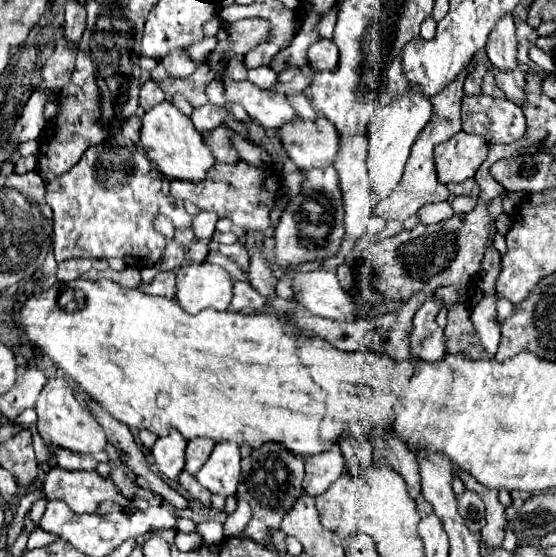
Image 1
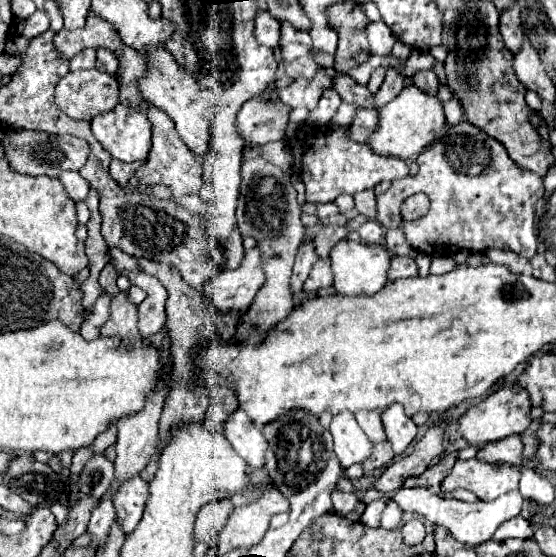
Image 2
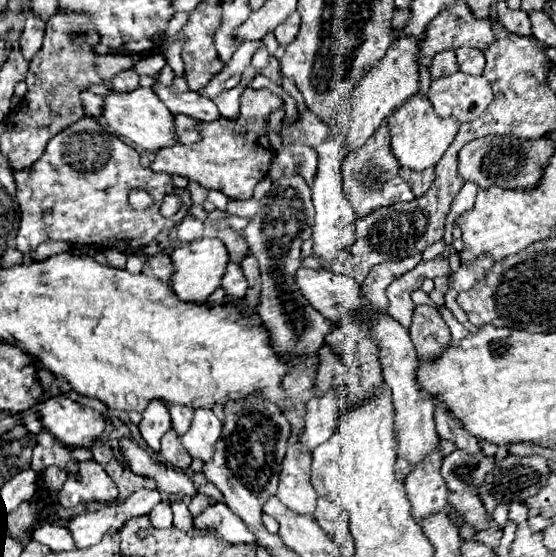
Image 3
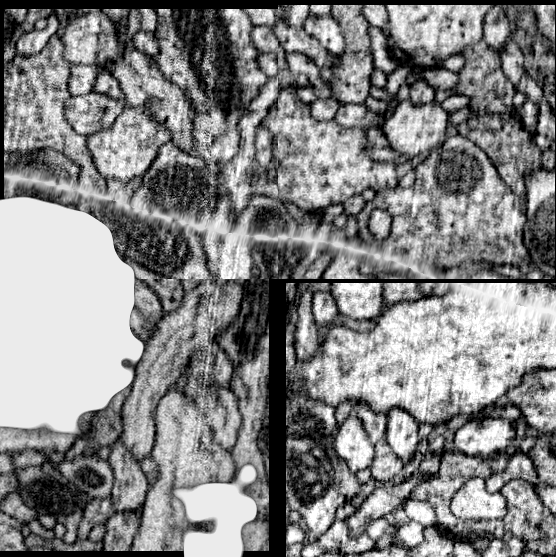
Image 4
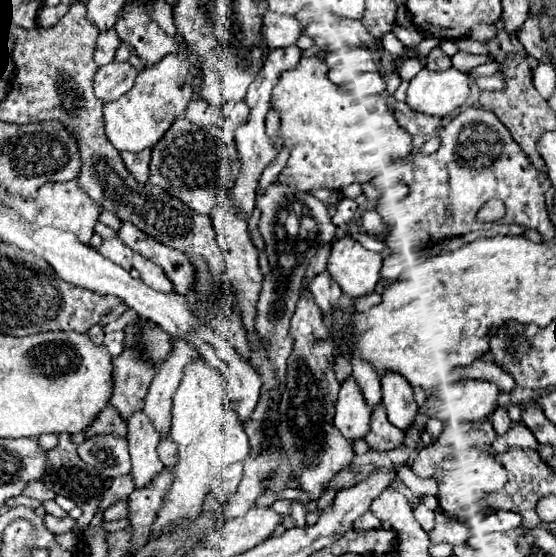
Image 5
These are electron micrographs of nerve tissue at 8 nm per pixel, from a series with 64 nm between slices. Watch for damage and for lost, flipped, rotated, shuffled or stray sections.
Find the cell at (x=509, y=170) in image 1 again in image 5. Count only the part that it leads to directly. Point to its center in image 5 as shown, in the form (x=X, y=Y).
(x=26, y=156)

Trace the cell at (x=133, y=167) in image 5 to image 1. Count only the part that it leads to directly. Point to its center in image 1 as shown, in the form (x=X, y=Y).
(x=469, y=188)

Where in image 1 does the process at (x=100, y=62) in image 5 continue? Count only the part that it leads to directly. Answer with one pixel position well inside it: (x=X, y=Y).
(x=489, y=87)

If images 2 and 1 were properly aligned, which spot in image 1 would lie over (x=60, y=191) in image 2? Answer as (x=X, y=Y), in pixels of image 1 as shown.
(x=521, y=209)

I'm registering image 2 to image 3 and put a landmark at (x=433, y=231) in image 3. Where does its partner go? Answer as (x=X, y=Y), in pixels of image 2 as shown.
(x=111, y=223)

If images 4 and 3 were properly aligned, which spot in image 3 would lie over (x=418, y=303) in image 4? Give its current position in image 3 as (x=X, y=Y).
(x=144, y=282)

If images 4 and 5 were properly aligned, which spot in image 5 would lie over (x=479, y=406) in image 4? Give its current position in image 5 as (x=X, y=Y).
(x=469, y=366)

